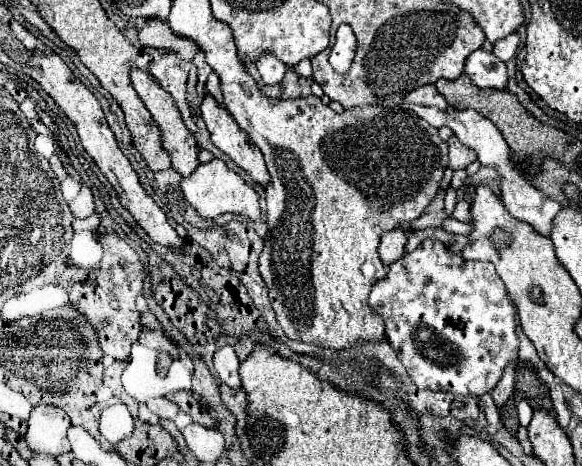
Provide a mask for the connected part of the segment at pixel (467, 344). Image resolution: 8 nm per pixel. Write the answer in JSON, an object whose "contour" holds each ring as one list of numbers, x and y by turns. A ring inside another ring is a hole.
{"contour":[[425,240,411,254,403,254,397,262,389,264,387,276,375,282,367,304,383,318,387,342,421,390,429,388,461,396,483,396,497,386,509,364,519,362,519,340,515,334,517,310,507,298,495,266,481,260,463,260,437,240]]}

